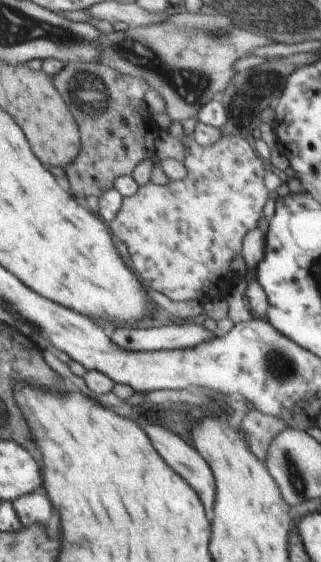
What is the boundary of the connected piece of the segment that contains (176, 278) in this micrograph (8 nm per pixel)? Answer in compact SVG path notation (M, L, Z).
M222 135L219 142L211 144L211 146L199 146L193 138L184 136L183 148L185 148L185 158L183 158L183 166L187 168L187 176L179 181L170 181L165 186L160 185L144 185L140 186L137 192L129 197L124 197L121 208L117 212L117 217L109 222L113 234L129 248L129 256L133 260L135 272L141 276L141 282L151 286L153 290L165 294L169 300L183 300L183 302L198 302L205 304L211 302L212 299L228 299L231 294L234 281L238 278L238 274L230 268L231 262L242 256L244 249L243 242L245 237L251 230L257 229L259 220L264 216L263 209L269 199L269 190L265 186L264 176L266 174L266 162L257 156L255 150L247 142L246 138L239 135Z

